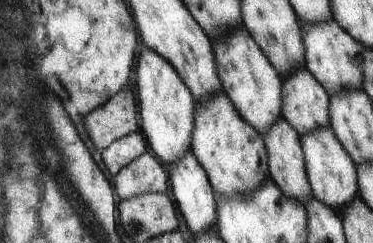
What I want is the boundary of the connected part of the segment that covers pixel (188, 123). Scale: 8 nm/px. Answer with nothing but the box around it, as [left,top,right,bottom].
[137,51,195,166]

